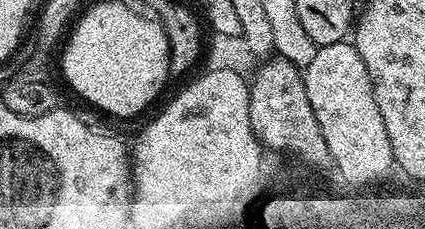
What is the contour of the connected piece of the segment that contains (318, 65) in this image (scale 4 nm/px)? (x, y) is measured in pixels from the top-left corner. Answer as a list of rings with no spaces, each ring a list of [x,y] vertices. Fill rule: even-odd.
[[[342,40],[336,44],[320,44],[317,55],[309,66],[302,69],[305,91],[313,113],[320,123],[321,132],[325,136],[326,145],[331,155],[333,168],[343,175],[347,184],[356,184],[356,189],[363,190],[366,184],[375,184],[390,174],[395,164],[395,155],[389,142],[389,134],[385,130],[385,118],[381,118],[381,110],[377,106],[377,98],[373,90],[373,82],[369,78],[369,70],[365,70],[365,62],[361,54],[357,54],[354,43]]]

